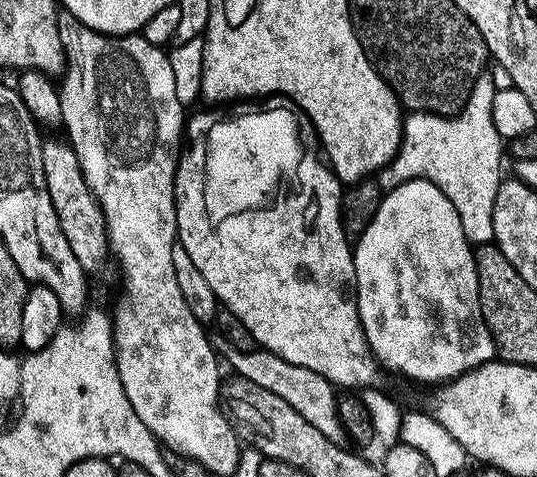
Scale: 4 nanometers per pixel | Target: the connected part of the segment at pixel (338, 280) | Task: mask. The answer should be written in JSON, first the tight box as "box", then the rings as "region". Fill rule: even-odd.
{"box":[174,110,377,388],"region":[[[266,110],[263,114],[246,114],[243,118],[226,118],[223,122],[214,122],[206,131],[191,125],[188,138],[194,143],[181,155],[178,164],[178,174],[174,178],[174,203],[178,217],[178,241],[192,263],[196,264],[201,276],[208,282],[219,303],[233,317],[245,324],[252,332],[255,343],[267,352],[272,352],[282,360],[308,369],[324,377],[335,387],[356,388],[373,382],[376,376],[377,361],[370,353],[366,334],[358,312],[358,302],[355,298],[354,287],[360,270],[356,254],[350,248],[350,236],[342,223],[342,200],[344,197],[343,183],[338,181],[337,174],[321,157],[306,151],[302,143],[302,134],[298,131],[296,122],[288,110]]]}

